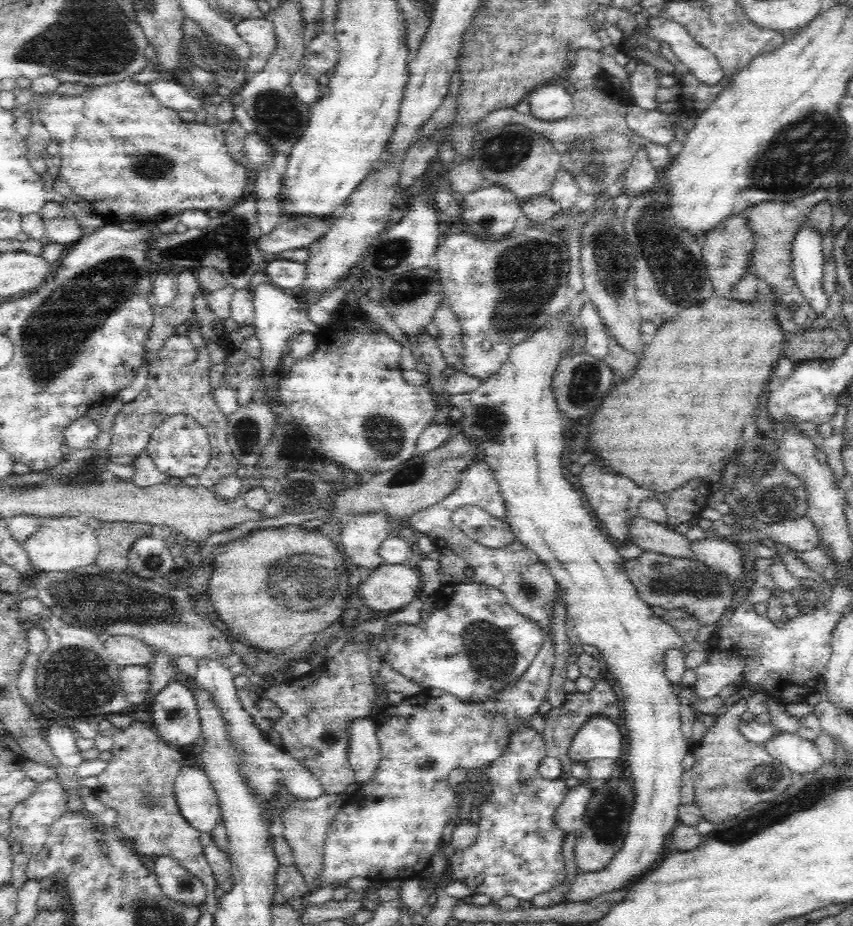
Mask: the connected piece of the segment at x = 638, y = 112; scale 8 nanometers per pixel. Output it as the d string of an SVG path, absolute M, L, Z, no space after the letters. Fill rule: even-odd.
M635 105L630 106L625 120L628 129L645 142L667 145L675 138L673 123L661 110L643 110Z

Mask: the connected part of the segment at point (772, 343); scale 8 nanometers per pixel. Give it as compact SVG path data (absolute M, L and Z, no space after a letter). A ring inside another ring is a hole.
M771 288L766 293L758 290L756 298L750 300L750 302L747 302L747 300L746 302L743 300L738 302L736 299L728 300L728 297L724 297L723 295L719 297L711 296L710 298L706 298L704 302L696 304L696 306L690 306L688 310L676 312L676 318L672 318L670 322L666 322L664 326L660 326L656 338L648 344L646 352L643 352L643 357L639 360L640 364L638 364L634 376L630 380L618 384L610 392L610 396L604 398L600 410L592 418L592 434L590 434L590 442L592 444L590 446L594 448L594 454L604 462L604 466L612 468L614 472L618 472L622 476L632 478L638 486L648 488L648 490L656 490L656 492L676 490L682 484L686 484L688 480L692 480L692 478L703 478L710 483L720 480L720 478L722 479L722 470L726 468L726 465L730 462L730 458L737 450L737 445L741 440L742 430L744 430L742 426L746 424L748 414L753 416L754 410L758 408L758 401L760 400L760 396L767 390L774 367L781 357L784 356L784 346L787 336L782 332L777 316L775 315L778 305L779 296Z

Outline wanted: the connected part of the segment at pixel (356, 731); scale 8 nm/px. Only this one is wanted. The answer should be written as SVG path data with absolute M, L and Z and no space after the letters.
M372 716L353 719L347 733L348 764L355 774L355 786L362 785L372 778L381 756Z

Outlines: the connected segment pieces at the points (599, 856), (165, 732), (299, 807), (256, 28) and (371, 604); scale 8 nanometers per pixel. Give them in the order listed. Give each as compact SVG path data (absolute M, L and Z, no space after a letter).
M623 766L616 768L608 780L593 783L593 797L588 803L575 846L575 864L580 868L579 872L600 872L612 864L614 856L623 847L628 832L632 802L632 779L628 771L623 773Z
M172 680L156 696L151 710L159 738L174 746L188 746L202 733L202 719L193 692Z
M346 794L320 796L319 800L298 801L296 799L284 799L279 808L282 811L282 823L284 825L284 840L290 846L290 852L294 857L294 866L300 875L304 877L308 894L318 892L321 886L321 870L323 866L323 846L326 840L329 826L332 824L335 814L343 808Z
M265 16L253 19L244 19L236 25L240 38L246 42L250 49L247 58L245 73L247 78L252 78L261 70L273 55L277 47L275 28Z
M413 563L379 566L374 574L363 578L360 586L360 596L364 601L365 611L396 612L403 610L414 601L423 586L420 575Z

